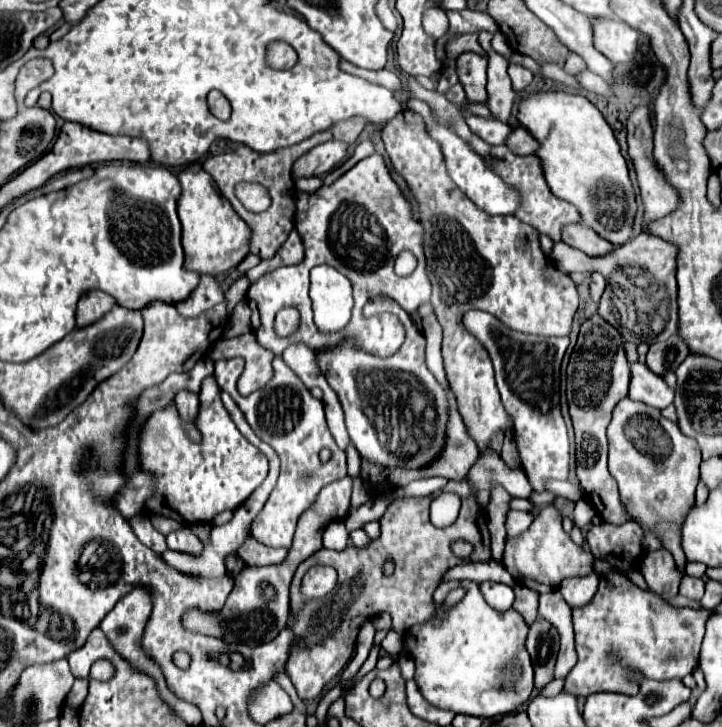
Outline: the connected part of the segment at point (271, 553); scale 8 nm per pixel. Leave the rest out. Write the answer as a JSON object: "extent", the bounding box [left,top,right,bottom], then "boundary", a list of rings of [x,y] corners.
{"extent":[238,537,286,567],"boundary":[[[248,537],[244,541],[244,545],[238,549],[238,555],[242,557],[242,561],[246,565],[260,567],[260,565],[276,565],[276,563],[282,563],[286,559],[286,549],[266,547],[266,545],[254,541],[252,537]]]}

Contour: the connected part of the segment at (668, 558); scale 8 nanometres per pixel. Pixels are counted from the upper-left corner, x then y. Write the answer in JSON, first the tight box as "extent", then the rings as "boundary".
{"extent":[640,549,682,597],"boundary":[[[658,549],[648,553],[646,563],[640,565],[640,573],[654,593],[662,597],[674,597],[678,593],[682,571],[676,567],[670,551]]]}

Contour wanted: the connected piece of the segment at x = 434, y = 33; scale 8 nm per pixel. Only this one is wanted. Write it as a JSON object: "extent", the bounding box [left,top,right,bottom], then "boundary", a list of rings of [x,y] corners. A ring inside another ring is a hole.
{"extent":[424,7,448,39],"boundary":[[[440,7],[426,9],[426,13],[424,13],[424,31],[434,39],[440,39],[442,35],[446,35],[448,17],[444,15],[444,11]]]}

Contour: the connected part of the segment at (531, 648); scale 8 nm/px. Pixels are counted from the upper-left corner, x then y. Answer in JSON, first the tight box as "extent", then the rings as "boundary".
{"extent":[526,619,558,689],"boundary":[[[546,619],[534,621],[526,639],[528,653],[534,663],[534,685],[542,689],[554,679],[554,663],[558,657],[558,631]]]}

